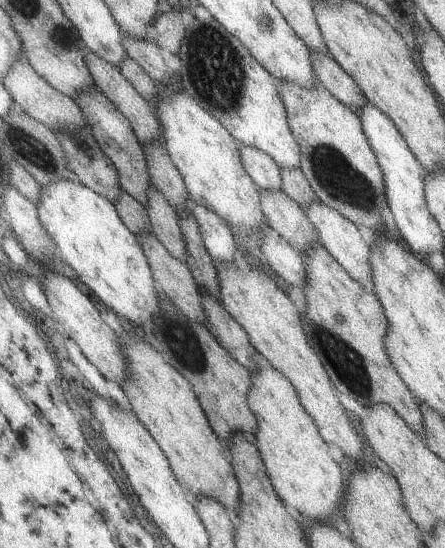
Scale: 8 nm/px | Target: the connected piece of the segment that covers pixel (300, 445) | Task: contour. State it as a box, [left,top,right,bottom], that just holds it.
[246,366,344,522]

